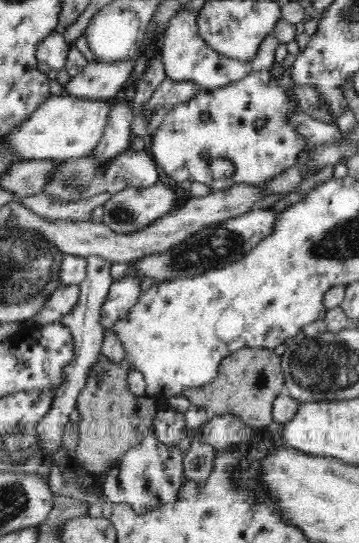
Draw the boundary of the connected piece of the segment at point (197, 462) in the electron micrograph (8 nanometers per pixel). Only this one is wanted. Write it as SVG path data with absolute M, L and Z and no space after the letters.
M199 428L191 433L191 447L183 459L183 474L186 479L203 482L212 469L212 459L216 457L216 450L210 445L200 442Z

